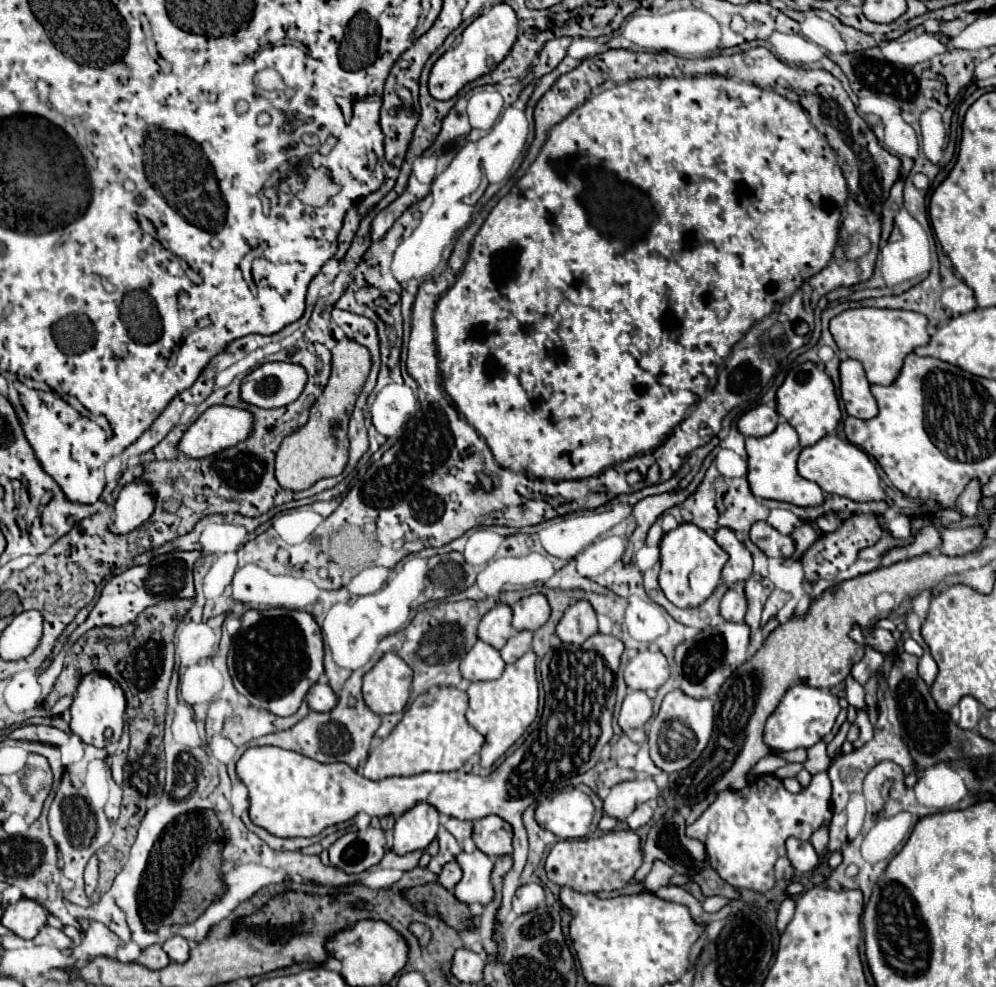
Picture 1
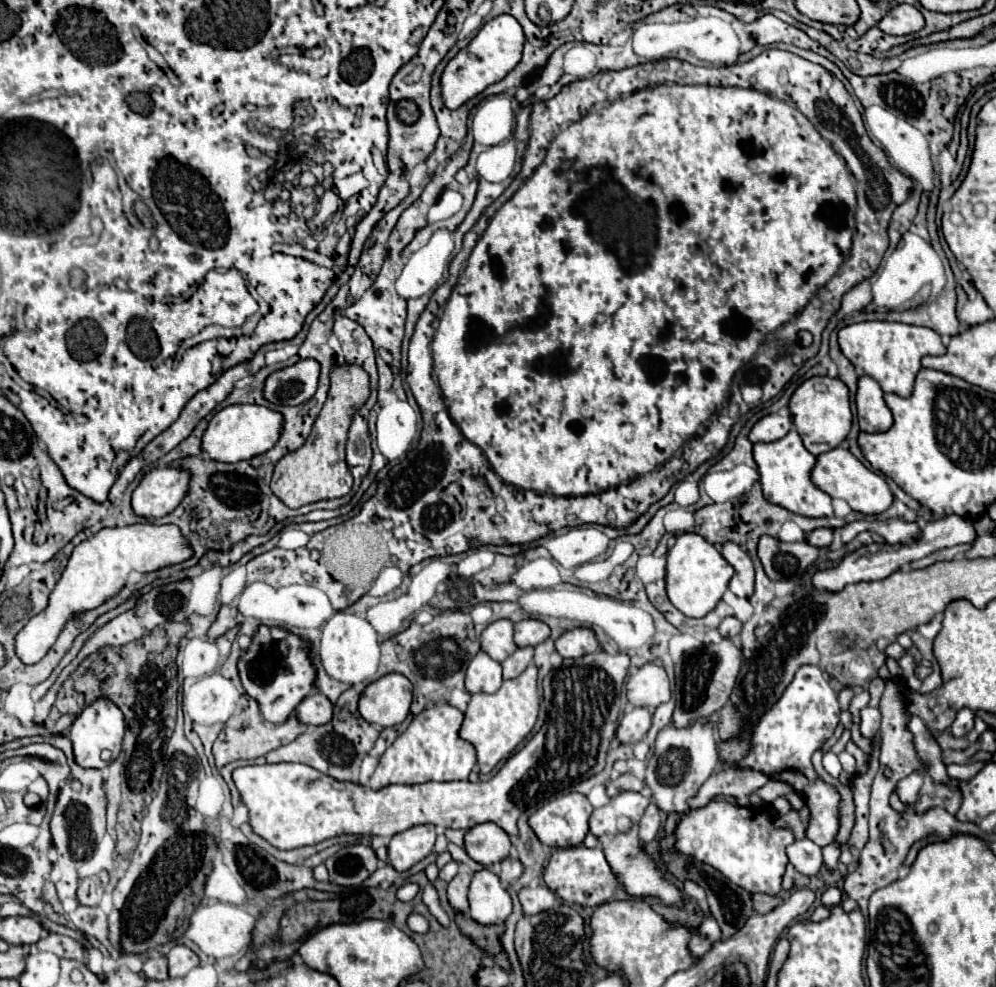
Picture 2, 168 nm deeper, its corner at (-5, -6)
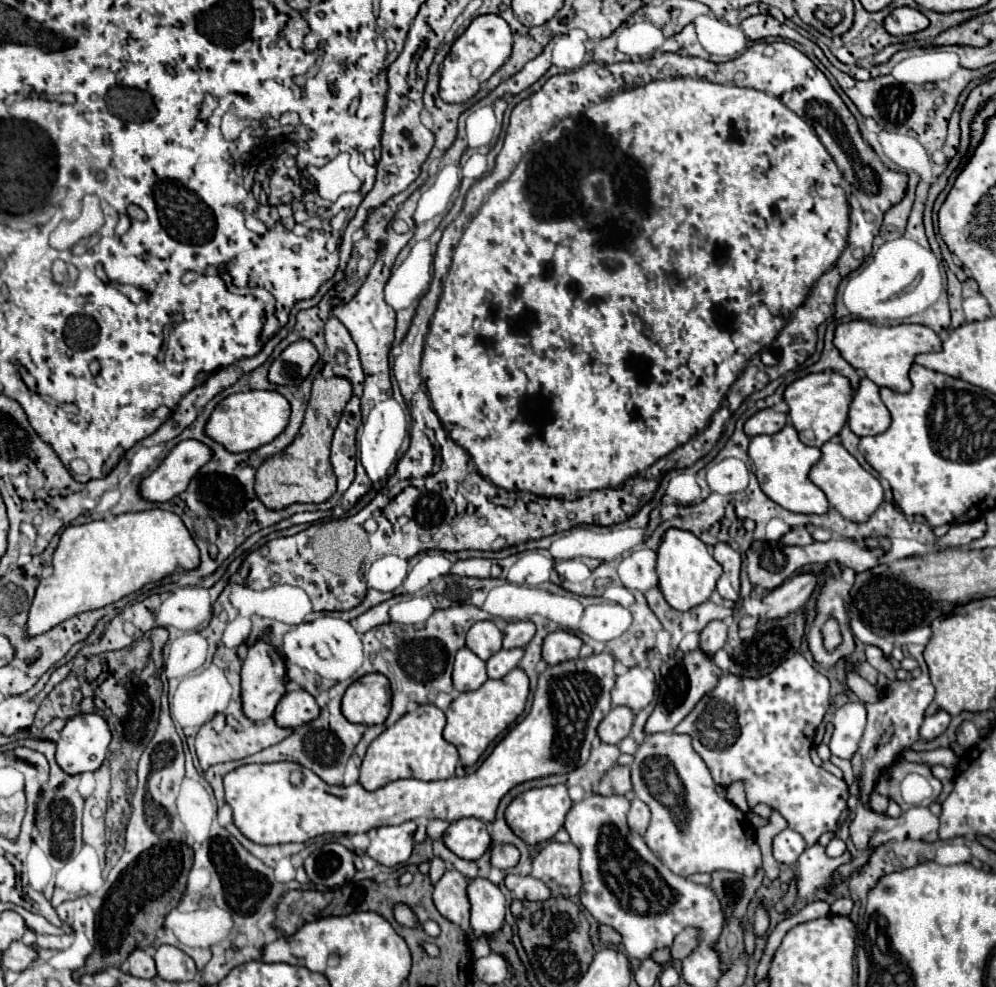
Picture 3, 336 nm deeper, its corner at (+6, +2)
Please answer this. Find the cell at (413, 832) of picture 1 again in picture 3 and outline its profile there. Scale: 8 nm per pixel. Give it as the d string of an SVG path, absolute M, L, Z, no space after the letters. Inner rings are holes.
M404 822L398 826L382 826L368 832L370 846L366 854L384 866L398 866L406 862L412 854L412 836L416 832L416 822Z

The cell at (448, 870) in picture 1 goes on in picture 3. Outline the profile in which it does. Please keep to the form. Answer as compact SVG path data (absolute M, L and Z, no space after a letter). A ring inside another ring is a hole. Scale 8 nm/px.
M446 870L444 876L434 886L434 906L436 910L450 922L462 926L468 939L476 939L476 934L470 930L470 902L468 902L468 880L458 870Z

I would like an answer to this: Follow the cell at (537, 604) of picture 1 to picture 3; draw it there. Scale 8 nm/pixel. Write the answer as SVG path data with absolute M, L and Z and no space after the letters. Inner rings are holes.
M522 620L522 622L510 622L504 628L504 642L502 648L526 648L528 642L532 640L536 632L536 626L530 620Z

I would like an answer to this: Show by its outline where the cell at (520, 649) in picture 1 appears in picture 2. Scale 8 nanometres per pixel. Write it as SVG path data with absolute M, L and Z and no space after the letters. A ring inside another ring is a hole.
M517 648L509 658L503 660L503 678L517 678L533 662L533 648Z

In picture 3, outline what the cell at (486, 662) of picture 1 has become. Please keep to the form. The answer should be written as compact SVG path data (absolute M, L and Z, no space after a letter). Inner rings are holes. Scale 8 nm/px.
M468 648L458 650L454 660L454 672L452 672L454 688L458 692L478 690L486 680L488 680L486 664L472 650Z

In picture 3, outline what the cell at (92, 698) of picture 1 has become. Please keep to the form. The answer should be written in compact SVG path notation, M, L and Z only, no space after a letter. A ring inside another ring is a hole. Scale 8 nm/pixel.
M80 714L66 722L56 744L56 762L66 774L94 772L102 766L110 744L110 730L102 716Z

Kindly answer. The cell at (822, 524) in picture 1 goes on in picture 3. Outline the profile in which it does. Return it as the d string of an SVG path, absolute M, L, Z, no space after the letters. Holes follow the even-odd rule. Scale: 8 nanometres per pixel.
M800 526L800 528L788 530L788 532L780 538L780 542L782 542L784 546L808 546L808 544L812 544L814 540L812 540L812 536L810 536L810 530L804 528L804 526Z

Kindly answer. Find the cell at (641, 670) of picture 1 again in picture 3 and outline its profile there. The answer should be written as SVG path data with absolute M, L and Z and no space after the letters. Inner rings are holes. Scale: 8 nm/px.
M634 666L616 678L612 688L612 706L628 706L632 712L646 708L654 698L654 674L648 668Z

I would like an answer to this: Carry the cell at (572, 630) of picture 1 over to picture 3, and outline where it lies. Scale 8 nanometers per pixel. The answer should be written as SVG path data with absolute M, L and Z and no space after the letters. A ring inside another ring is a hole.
M556 630L544 638L542 658L546 664L554 666L566 660L576 660L582 648L582 640L566 630Z

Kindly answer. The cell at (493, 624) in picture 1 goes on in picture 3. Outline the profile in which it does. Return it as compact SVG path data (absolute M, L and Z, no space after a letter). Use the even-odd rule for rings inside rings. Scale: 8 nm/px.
M490 620L476 622L466 634L466 646L480 658L488 660L492 654L502 650L502 632Z

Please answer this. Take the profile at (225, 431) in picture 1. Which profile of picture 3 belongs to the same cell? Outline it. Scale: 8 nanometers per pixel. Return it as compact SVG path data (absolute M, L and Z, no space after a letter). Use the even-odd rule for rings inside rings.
M246 390L230 394L214 408L206 424L206 434L212 440L220 442L228 452L248 452L264 444L270 444L278 434L282 434L282 430L288 426L288 420L290 420L290 404L280 392Z

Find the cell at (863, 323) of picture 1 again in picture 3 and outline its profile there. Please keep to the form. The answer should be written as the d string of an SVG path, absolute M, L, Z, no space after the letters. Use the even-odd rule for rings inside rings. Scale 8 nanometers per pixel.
M852 320L836 328L834 344L842 350L842 358L860 370L878 386L886 386L896 392L908 392L912 382L908 378L914 358L922 352L940 352L942 342L934 330L922 324L900 324L900 326L876 326L866 320Z

